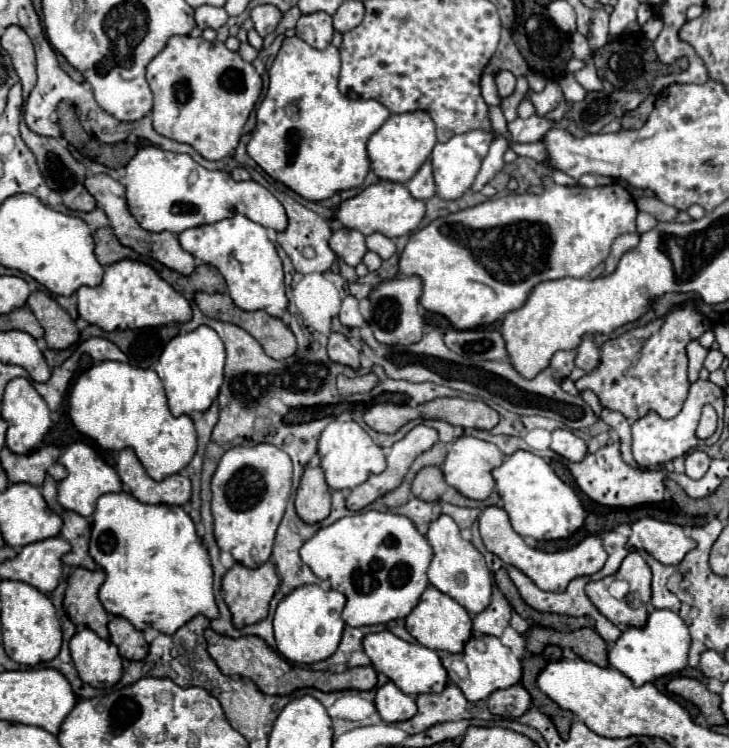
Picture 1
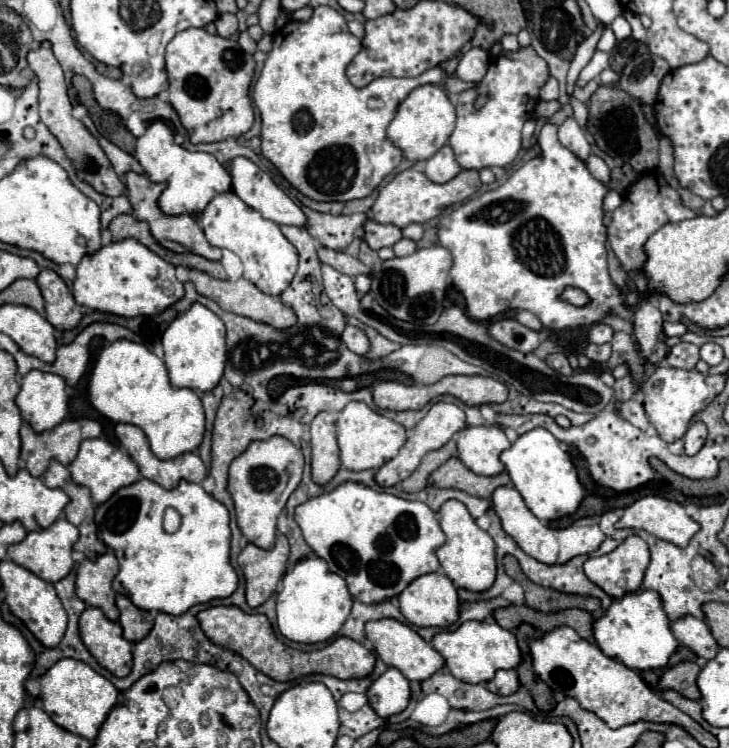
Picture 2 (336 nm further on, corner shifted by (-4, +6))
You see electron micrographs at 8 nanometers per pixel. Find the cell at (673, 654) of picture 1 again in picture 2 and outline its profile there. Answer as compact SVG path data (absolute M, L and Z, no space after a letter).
M639 590L615 600L609 610L595 620L595 640L605 656L619 660L631 670L663 668L679 646L677 638L671 634L671 622L663 610L663 602L655 590Z

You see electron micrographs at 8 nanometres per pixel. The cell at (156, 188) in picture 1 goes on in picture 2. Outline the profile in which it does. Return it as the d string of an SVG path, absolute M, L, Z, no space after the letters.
M161 122L149 124L147 132L137 138L135 158L143 166L147 178L151 182L165 182L167 188L159 196L159 208L163 214L169 216L197 216L205 210L205 206L213 200L213 196L231 190L231 176L229 172L217 162L213 154L205 152L189 152L175 144L169 128Z

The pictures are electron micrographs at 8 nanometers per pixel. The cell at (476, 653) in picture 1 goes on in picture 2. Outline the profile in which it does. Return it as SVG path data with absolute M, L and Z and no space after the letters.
M465 622L457 630L439 632L433 638L433 646L445 658L451 674L467 684L485 684L495 676L497 670L517 668L521 664L521 650L517 646L515 634L501 628L497 622Z

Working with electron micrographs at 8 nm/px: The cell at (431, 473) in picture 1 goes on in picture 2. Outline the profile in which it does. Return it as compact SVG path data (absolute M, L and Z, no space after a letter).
M449 458L443 466L439 466L431 476L429 476L429 484L437 486L437 488L455 488L455 490L463 490L471 496L479 496L479 498L491 498L493 490L499 486L509 486L511 478L507 472L499 474L499 476L477 476L471 470L467 470L459 458Z

